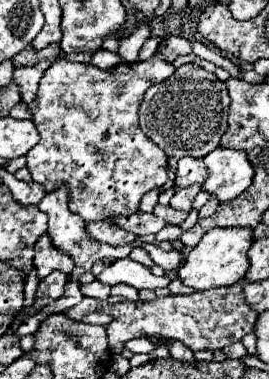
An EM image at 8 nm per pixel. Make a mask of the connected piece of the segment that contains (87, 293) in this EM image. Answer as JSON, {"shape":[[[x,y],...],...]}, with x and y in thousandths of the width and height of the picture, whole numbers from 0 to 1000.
{"shape":[[[346,741],[331,752],[301,752],[301,778],[309,784],[353,784],[353,789],[398,789],[405,784],[405,768],[413,757],[368,747],[368,741]]]}

